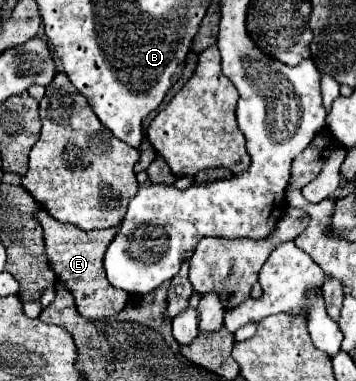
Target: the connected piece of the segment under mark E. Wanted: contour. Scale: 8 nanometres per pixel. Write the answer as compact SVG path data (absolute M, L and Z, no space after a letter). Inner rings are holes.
M41 209L35 217L37 217L37 221L39 221L41 227L43 227L45 255L47 255L47 259L49 259L49 265L51 265L51 269L55 271L57 279L67 287L67 291L71 291L71 295L73 295L73 299L75 299L77 313L79 313L81 317L85 317L85 319L91 319L91 321L117 315L117 313L127 305L127 293L123 293L123 291L119 291L119 289L115 289L115 287L111 287L111 285L107 283L107 277L103 275L103 261L101 261L101 259L103 259L103 251L107 249L107 243L111 243L113 235L115 235L115 231L117 231L119 227L101 229L101 231L99 231L99 229L81 231L81 229L77 229L77 227L71 227L69 223L65 225L65 223L59 223L57 219L51 219L51 215L47 215L47 211L43 211L43 209Z

